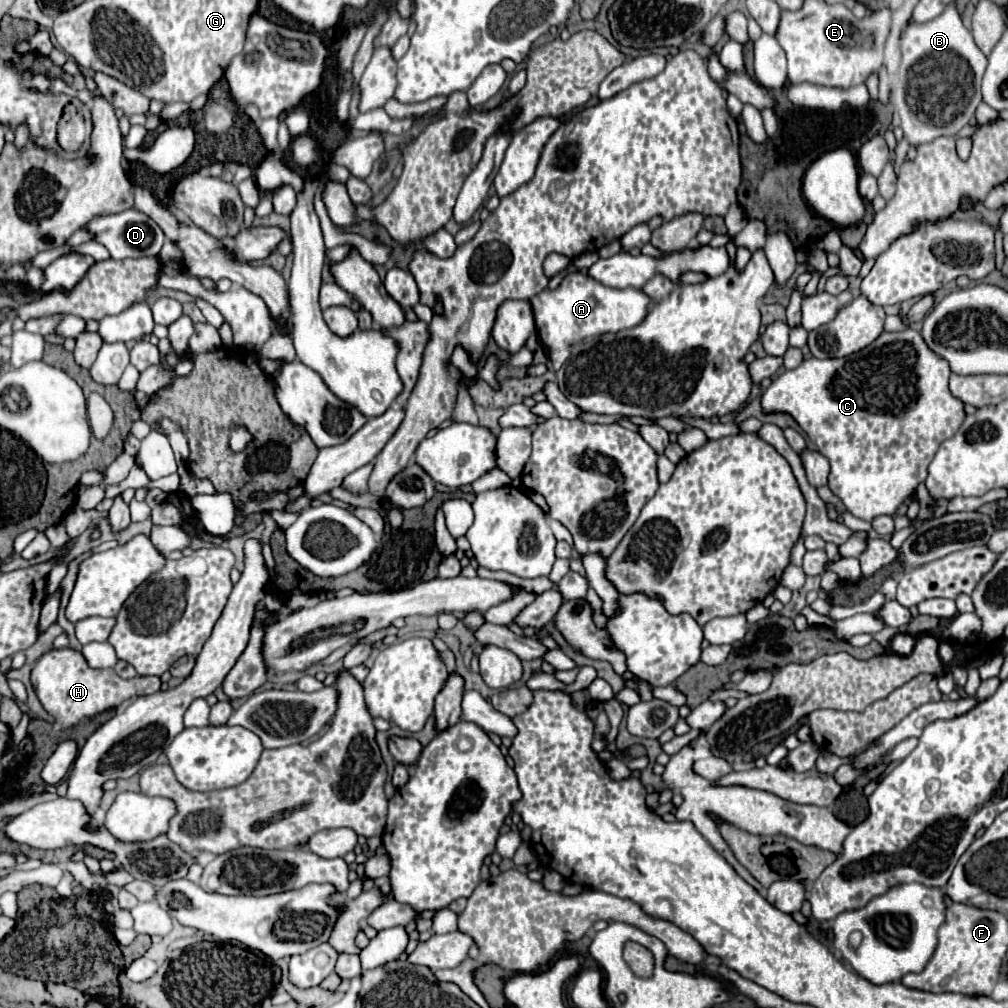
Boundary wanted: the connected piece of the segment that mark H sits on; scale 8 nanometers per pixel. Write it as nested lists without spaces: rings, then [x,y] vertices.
[[[66,647],[52,649],[36,661],[32,669],[32,685],[40,703],[56,719],[56,723],[80,723],[96,713],[118,707],[124,699],[160,691],[160,677],[122,679],[114,673],[114,669],[92,669],[80,651]]]

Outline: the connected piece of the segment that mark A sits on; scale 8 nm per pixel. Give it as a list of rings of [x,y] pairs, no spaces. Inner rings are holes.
[[[568,273],[556,289],[544,289],[540,295],[530,299],[536,331],[540,341],[548,349],[550,361],[558,371],[564,361],[570,357],[570,347],[580,343],[586,337],[600,335],[600,333],[616,333],[622,329],[630,329],[638,325],[646,313],[650,299],[638,289],[614,289],[598,283],[590,275],[584,273]]]

